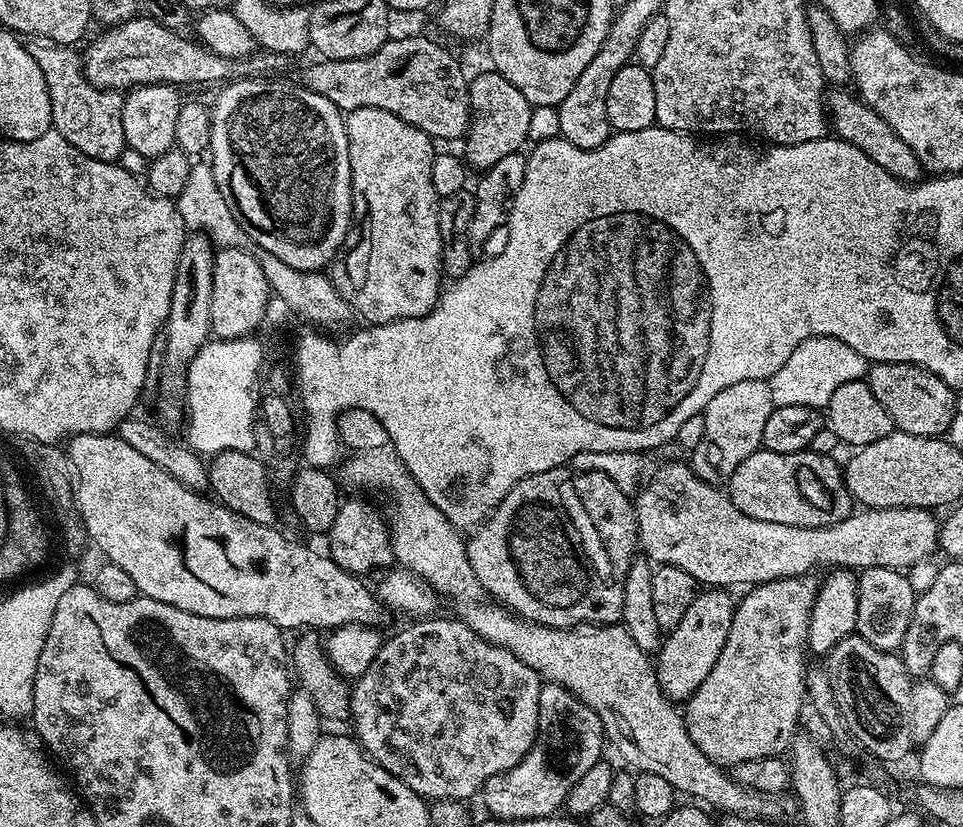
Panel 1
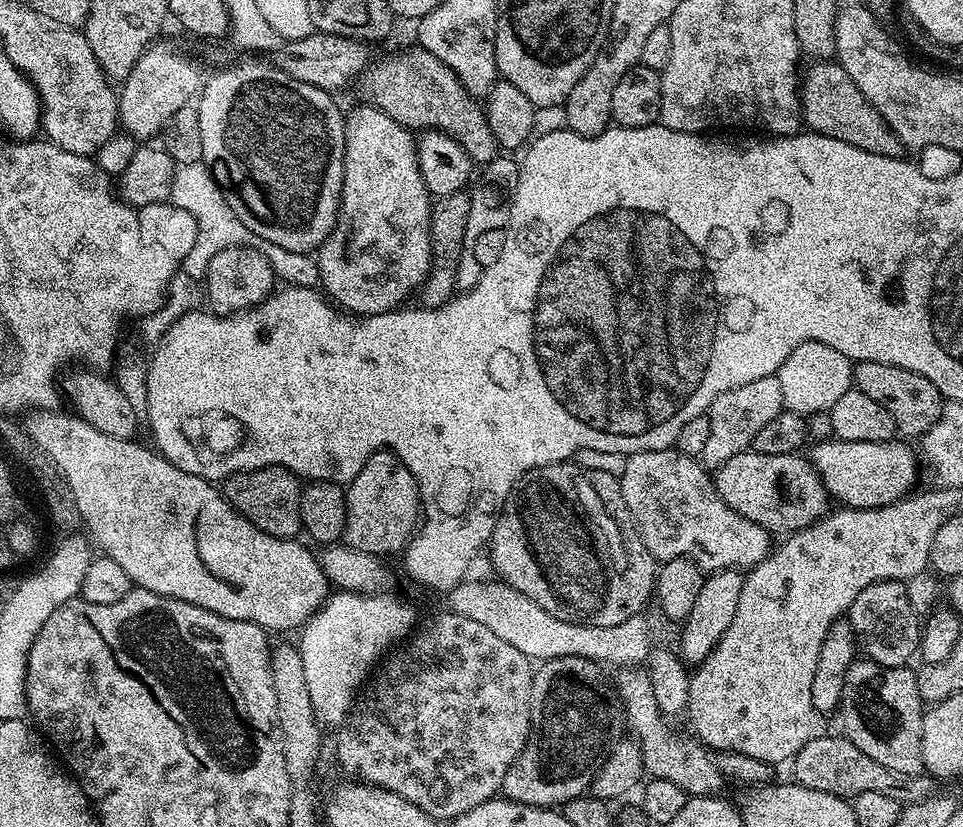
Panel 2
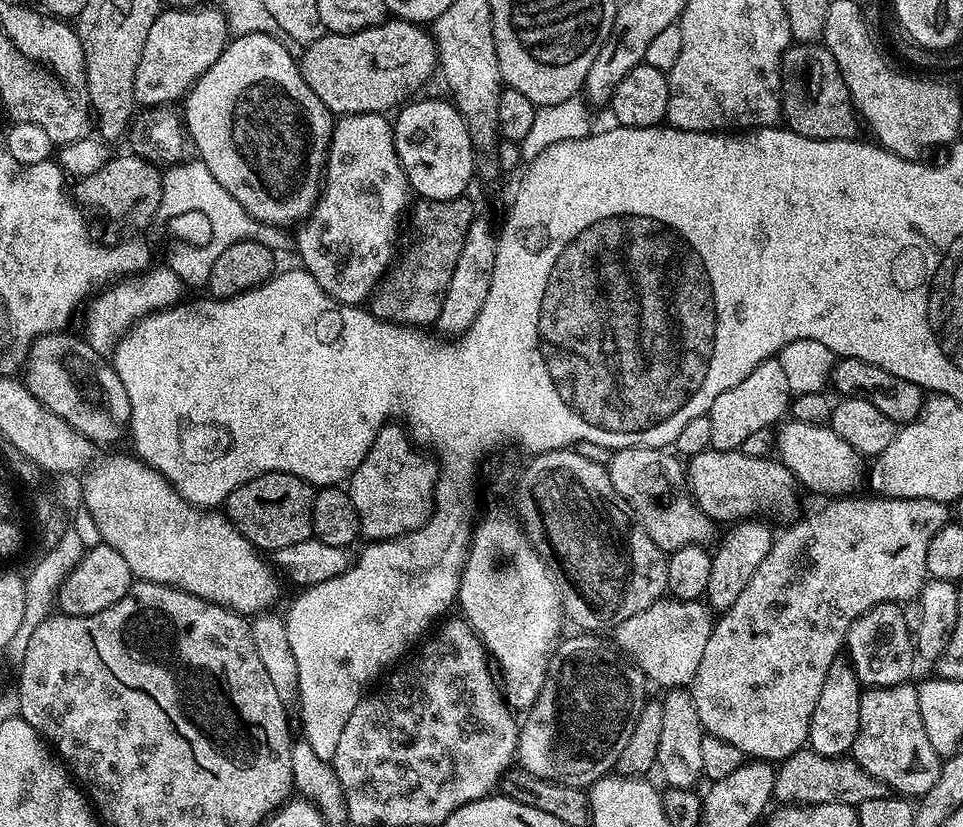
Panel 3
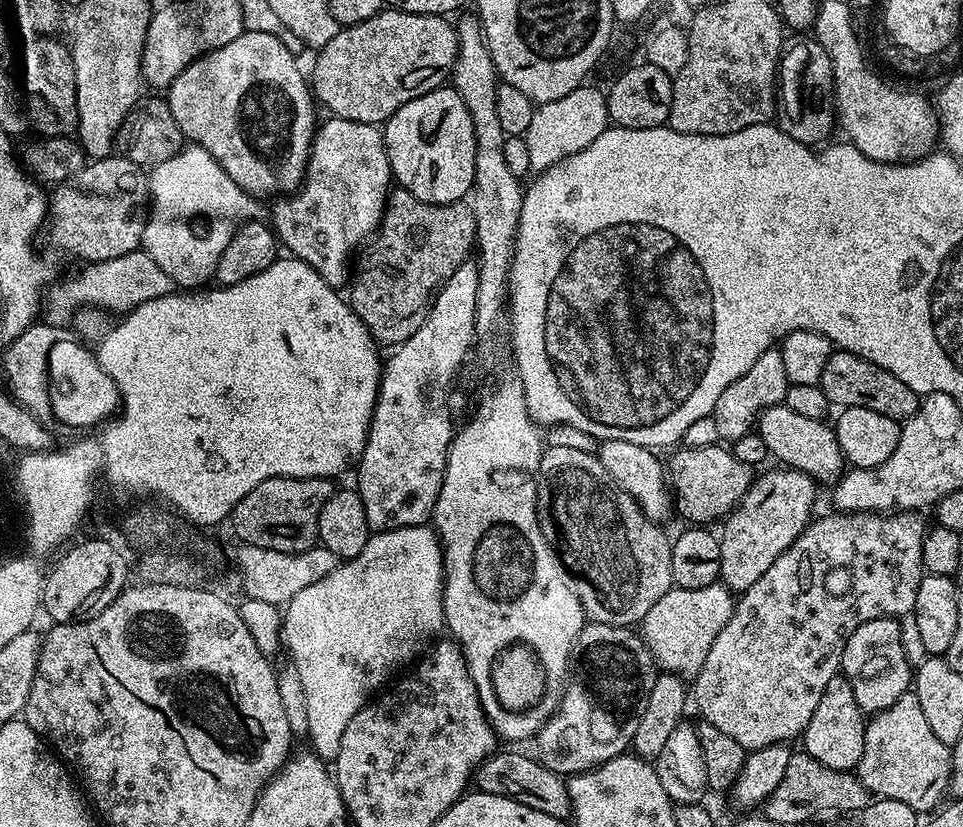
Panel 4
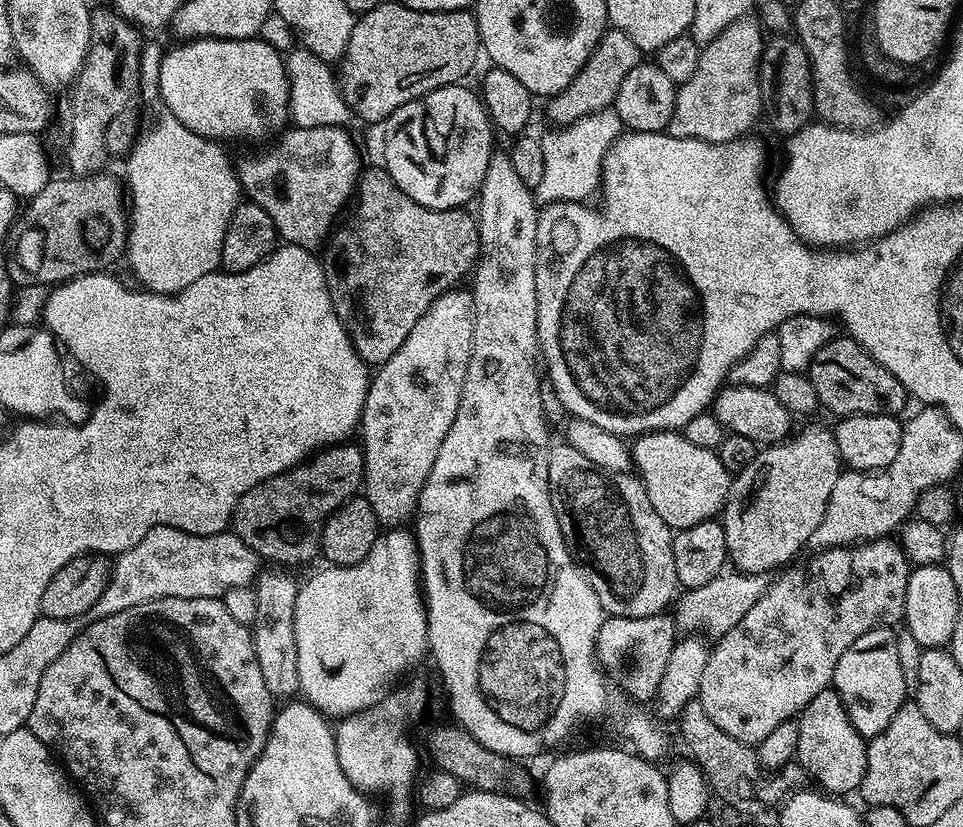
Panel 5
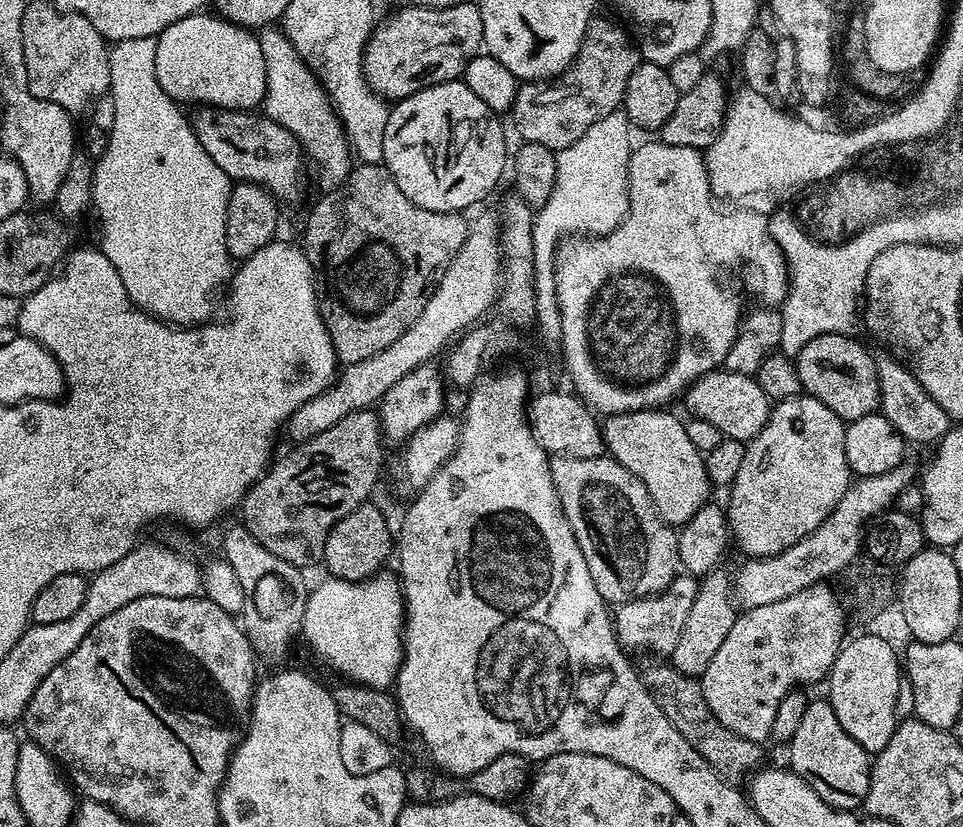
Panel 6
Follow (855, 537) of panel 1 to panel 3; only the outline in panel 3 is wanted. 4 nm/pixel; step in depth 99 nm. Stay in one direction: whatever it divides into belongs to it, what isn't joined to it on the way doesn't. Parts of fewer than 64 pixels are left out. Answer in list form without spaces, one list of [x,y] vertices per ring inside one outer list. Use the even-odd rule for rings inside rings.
[[[617,448],[606,465],[614,490],[627,503],[635,519],[665,554],[697,543],[698,509],[692,499],[686,464],[675,451],[662,448]]]

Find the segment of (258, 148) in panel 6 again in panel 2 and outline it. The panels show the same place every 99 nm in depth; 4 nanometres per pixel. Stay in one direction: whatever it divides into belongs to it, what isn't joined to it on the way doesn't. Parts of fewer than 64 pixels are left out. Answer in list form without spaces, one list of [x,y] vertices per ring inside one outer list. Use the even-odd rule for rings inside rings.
[[[361,103],[359,107],[344,117],[344,173],[340,212],[336,216],[332,233],[320,243],[314,257],[320,275],[319,287],[326,293],[327,299],[349,314],[373,316],[401,307],[407,301],[404,299],[424,284],[432,265],[432,200],[418,170],[413,133],[382,109],[367,103]]]

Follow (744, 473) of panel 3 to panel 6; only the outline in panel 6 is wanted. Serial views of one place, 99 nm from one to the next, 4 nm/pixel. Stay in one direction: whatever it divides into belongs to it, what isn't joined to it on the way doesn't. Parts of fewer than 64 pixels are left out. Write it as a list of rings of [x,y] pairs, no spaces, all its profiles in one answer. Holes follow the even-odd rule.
[[[647,408],[641,412],[623,412],[617,416],[608,416],[603,421],[602,431],[607,455],[622,466],[626,466],[626,470],[630,470],[630,474],[634,474],[638,478],[638,482],[642,482],[642,486],[646,486],[646,494],[650,494],[664,523],[682,526],[686,522],[690,522],[690,518],[694,518],[694,514],[698,514],[698,510],[702,510],[704,504],[709,503],[708,492],[713,491],[713,486],[708,481],[706,474],[705,453],[700,452],[694,446],[694,442],[690,442],[684,429],[685,421],[679,420],[674,413],[668,411],[672,410]]]

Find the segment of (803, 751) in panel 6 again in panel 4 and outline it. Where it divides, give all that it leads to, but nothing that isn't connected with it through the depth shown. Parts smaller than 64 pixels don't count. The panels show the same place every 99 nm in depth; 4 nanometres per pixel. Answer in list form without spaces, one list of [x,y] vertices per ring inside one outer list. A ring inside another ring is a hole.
[[[837,674],[830,678],[818,707],[814,709],[810,722],[804,727],[803,751],[832,770],[852,772],[859,766],[862,758],[865,723],[865,713],[860,711],[854,698],[854,690],[850,690],[850,682],[842,674]]]

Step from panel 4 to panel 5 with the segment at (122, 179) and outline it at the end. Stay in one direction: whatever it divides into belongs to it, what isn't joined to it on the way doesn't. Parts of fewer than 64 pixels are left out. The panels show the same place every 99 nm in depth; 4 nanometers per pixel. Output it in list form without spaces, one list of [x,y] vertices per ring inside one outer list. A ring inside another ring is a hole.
[[[108,175],[49,179],[48,184],[23,205],[10,229],[12,260],[9,259],[7,265],[13,285],[55,286],[88,272],[111,269],[111,264],[125,255],[126,196],[121,181]]]

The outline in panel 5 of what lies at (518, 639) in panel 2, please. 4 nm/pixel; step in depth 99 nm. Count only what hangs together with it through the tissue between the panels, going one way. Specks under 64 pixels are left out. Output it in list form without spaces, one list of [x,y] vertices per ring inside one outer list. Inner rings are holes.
[[[725,570],[706,582],[706,586],[687,589],[675,601],[674,619],[677,629],[684,634],[703,634],[705,637],[712,636],[711,638],[726,635],[734,630],[734,626],[738,626],[738,622],[742,622],[746,610],[750,610],[750,606],[754,606],[754,602],[762,598],[769,583],[769,577],[759,572]]]

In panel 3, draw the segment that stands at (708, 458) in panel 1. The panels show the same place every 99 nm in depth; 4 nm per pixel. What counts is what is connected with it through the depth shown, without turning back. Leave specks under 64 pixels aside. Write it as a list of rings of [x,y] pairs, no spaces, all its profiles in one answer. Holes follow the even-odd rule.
[[[779,359],[762,362],[754,370],[750,370],[750,374],[742,378],[738,386],[730,386],[726,394],[718,394],[718,398],[714,398],[714,406],[707,414],[710,418],[712,447],[717,448],[719,452],[739,450],[742,442],[750,438],[750,434],[779,425],[785,419],[792,399],[790,382],[786,382],[786,374],[782,371]]]

